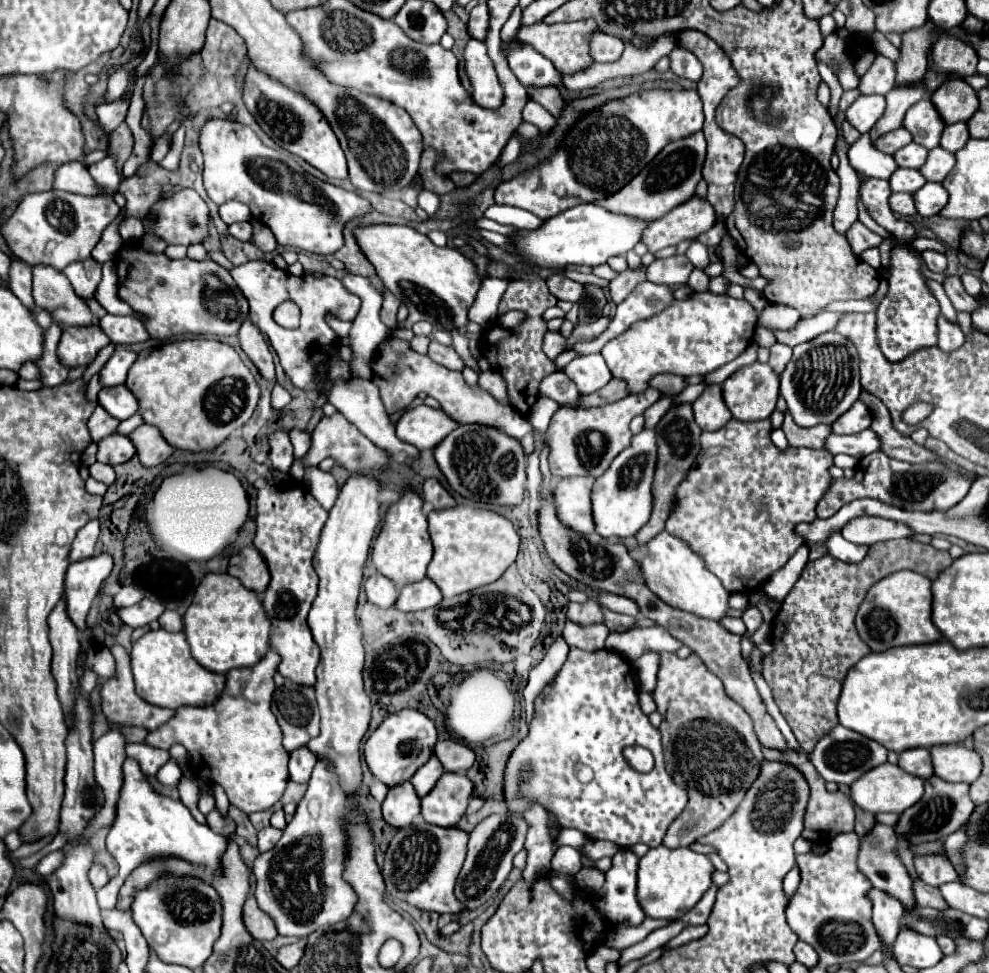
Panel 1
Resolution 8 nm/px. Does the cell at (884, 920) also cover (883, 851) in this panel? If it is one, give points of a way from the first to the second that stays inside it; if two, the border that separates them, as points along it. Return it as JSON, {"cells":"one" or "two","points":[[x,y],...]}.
{"cells":"two","points":[[872,887],[884,890],[887,894],[898,898],[904,909]]}

